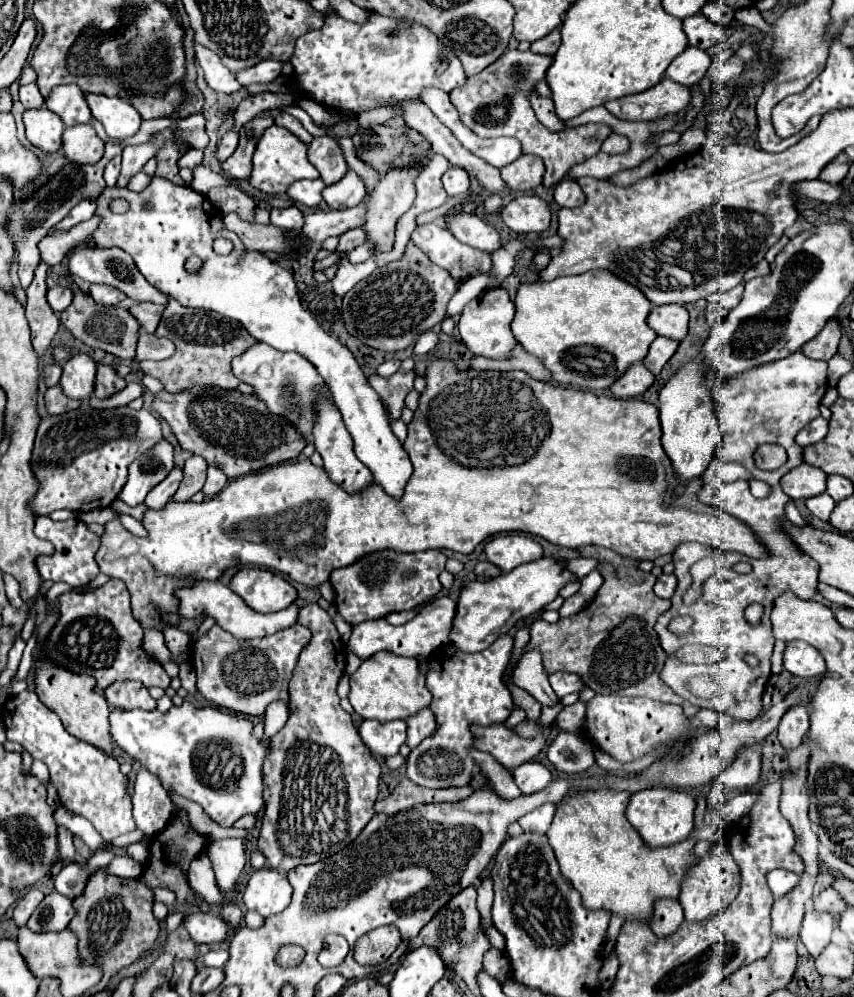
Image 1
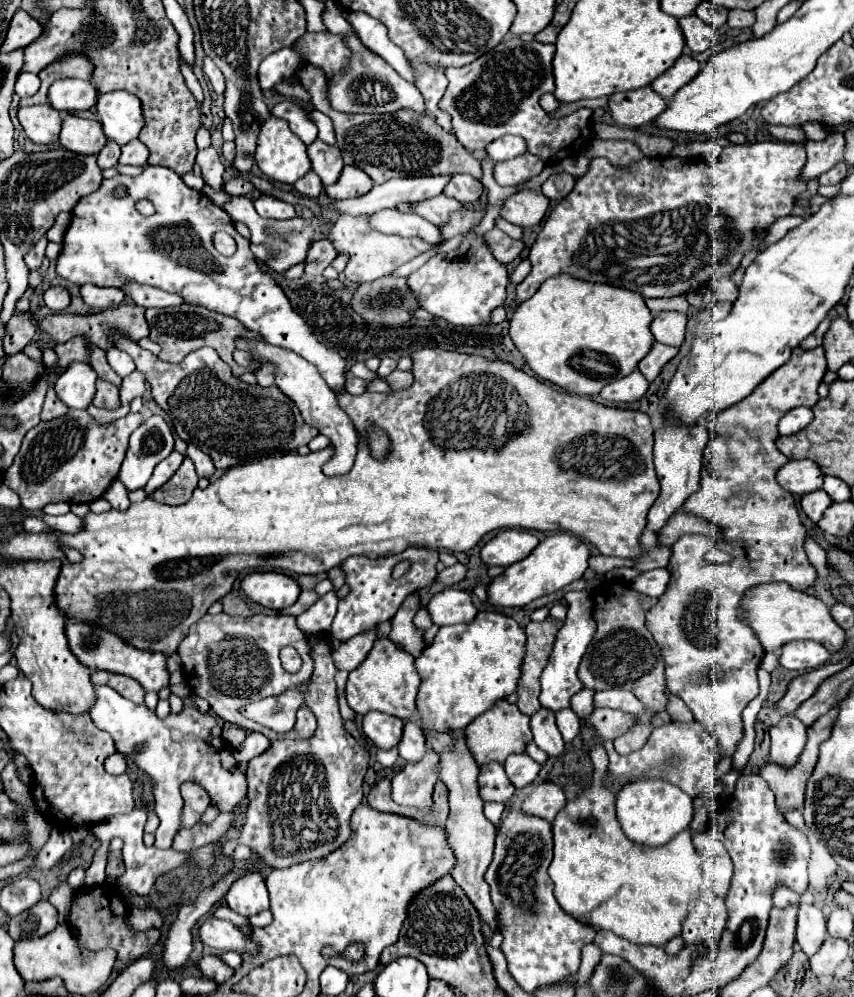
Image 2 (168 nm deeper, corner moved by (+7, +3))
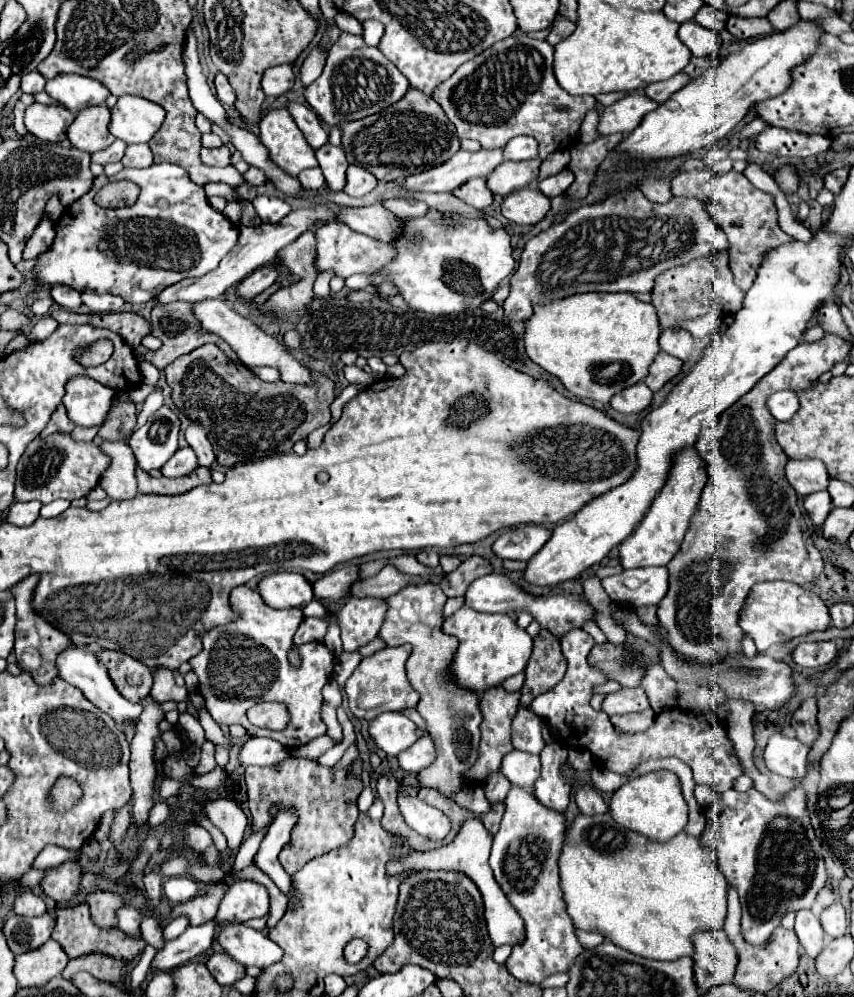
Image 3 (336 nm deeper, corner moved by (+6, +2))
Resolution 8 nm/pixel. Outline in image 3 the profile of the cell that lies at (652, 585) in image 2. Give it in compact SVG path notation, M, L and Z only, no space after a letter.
M633 568L623 570L617 576L603 578L601 584L611 600L625 602L629 606L659 604L667 594L667 568Z

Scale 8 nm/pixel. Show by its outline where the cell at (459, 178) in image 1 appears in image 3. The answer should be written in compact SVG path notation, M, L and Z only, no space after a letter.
M471 178L469 182L453 190L453 194L477 210L485 210L493 202L493 194L485 186L485 178Z

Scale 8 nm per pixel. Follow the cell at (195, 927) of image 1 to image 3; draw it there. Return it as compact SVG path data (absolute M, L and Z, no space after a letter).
M245 924L221 926L221 930L217 932L217 942L237 962L259 968L265 968L283 956L281 948L271 942L265 932L253 930Z

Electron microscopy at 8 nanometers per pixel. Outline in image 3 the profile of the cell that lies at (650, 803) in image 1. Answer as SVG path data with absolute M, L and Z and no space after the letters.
M669 770L649 772L623 784L617 792L613 792L609 810L617 824L639 832L655 842L667 842L669 838L679 834L687 824L687 804L681 794L681 784L677 776Z

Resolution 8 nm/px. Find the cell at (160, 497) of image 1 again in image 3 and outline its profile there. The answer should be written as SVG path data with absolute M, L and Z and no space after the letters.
M187 446L187 448L177 450L177 452L173 454L173 458L161 468L161 472L163 472L163 476L167 476L167 478L179 478L179 476L191 474L195 468L197 468L195 452Z

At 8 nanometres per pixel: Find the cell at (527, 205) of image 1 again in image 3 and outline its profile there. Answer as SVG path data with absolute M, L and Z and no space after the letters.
M521 188L505 196L501 210L503 216L513 224L537 224L549 210L549 198L537 188Z

